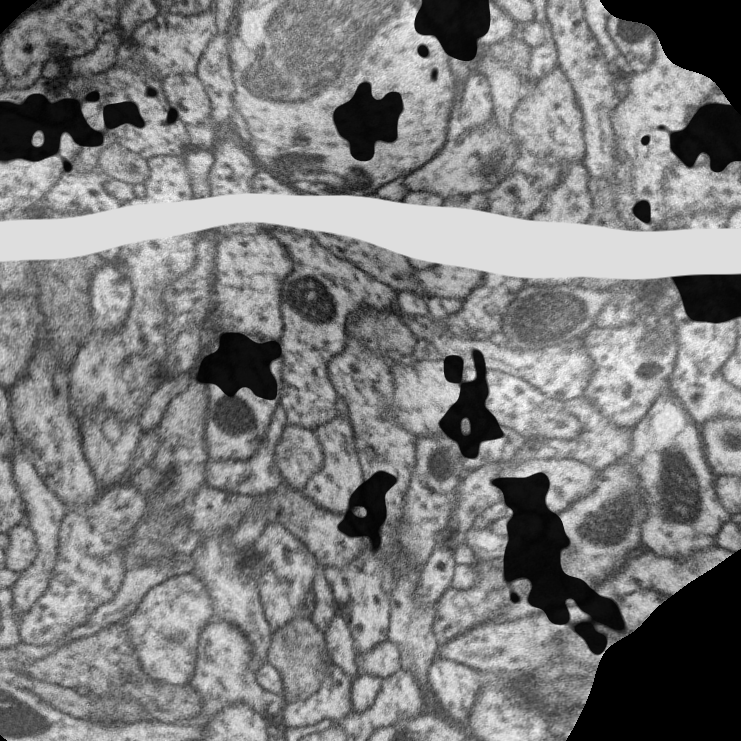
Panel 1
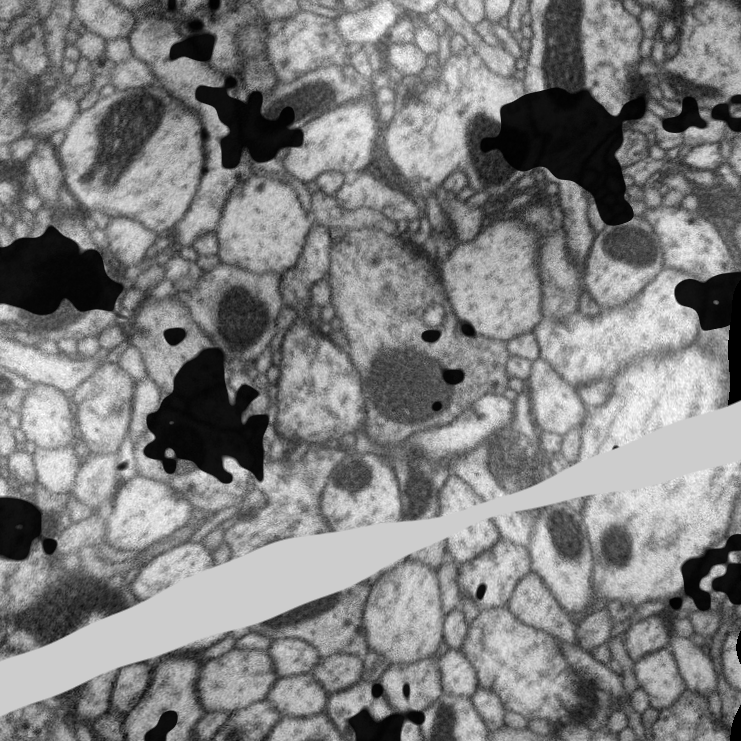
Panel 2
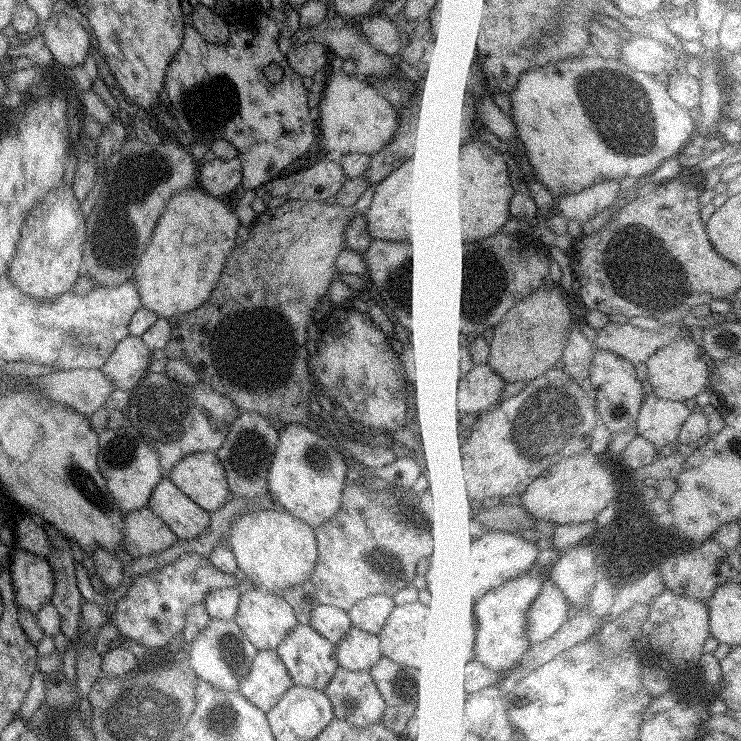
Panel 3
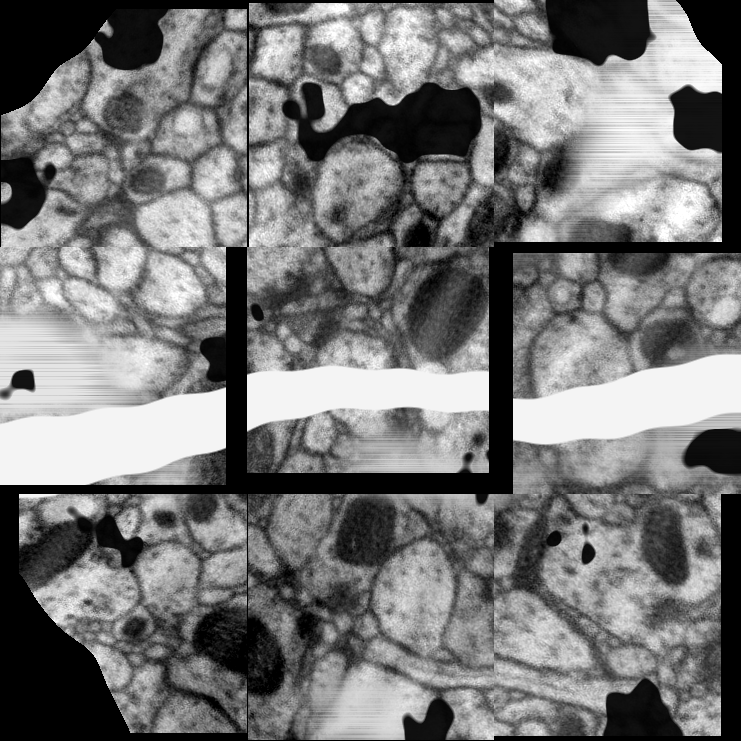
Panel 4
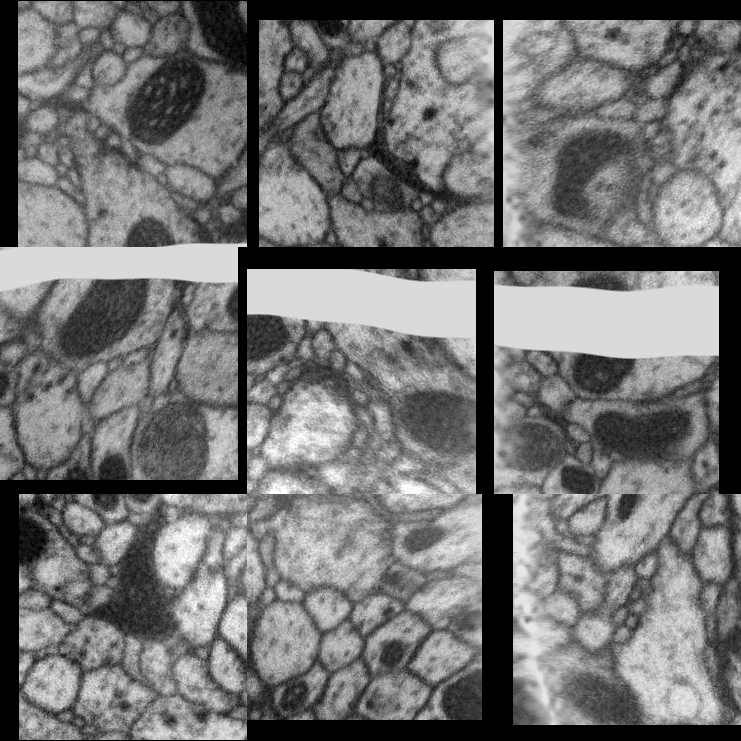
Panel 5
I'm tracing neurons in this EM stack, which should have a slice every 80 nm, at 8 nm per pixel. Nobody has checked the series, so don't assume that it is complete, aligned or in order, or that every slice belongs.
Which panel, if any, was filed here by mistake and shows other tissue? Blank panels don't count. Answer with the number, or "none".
1

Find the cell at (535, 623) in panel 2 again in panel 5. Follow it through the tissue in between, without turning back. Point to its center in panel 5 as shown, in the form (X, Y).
(589, 520)

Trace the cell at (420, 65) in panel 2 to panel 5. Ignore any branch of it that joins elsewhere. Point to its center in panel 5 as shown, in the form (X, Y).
(390, 46)

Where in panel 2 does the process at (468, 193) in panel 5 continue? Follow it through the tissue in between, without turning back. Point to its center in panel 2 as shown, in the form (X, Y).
(467, 222)

